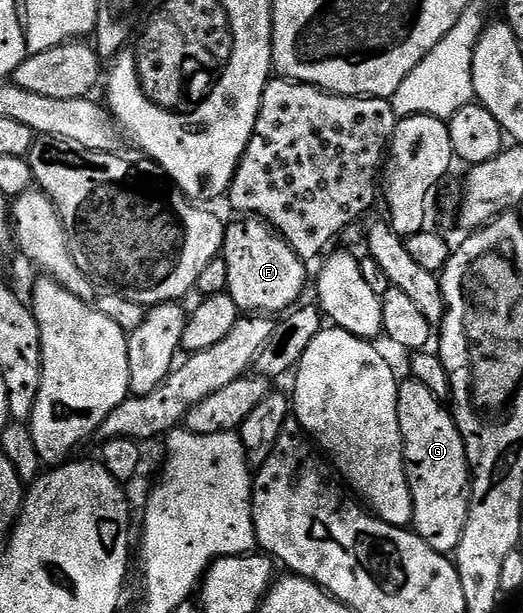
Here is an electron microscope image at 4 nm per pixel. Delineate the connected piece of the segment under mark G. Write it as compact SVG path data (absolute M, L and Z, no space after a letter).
M415 380L401 381L398 392L398 424L404 441L404 467L408 470L414 504L414 532L434 552L455 555L468 519L470 471L464 437L458 432L449 407Z

